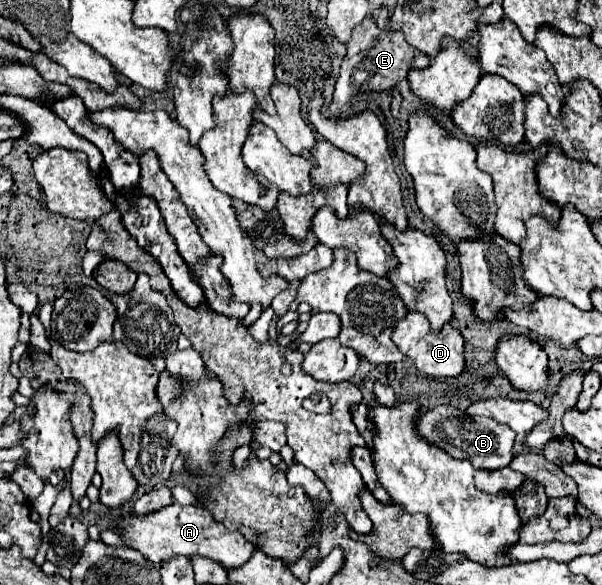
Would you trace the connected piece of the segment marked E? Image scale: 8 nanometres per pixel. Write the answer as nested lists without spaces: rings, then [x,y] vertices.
[[[369,16],[353,30],[353,36],[347,44],[347,56],[343,58],[343,64],[341,64],[341,74],[335,84],[335,94],[333,94],[333,102],[329,106],[329,112],[331,114],[339,112],[341,106],[351,102],[351,98],[355,94],[389,92],[403,78],[407,78],[409,70],[413,70],[413,68],[423,70],[429,64],[431,64],[431,60],[423,52],[417,52],[417,48],[411,48],[405,42],[405,38],[401,36],[401,32],[389,32],[389,34],[383,32],[377,28],[375,20]]]

